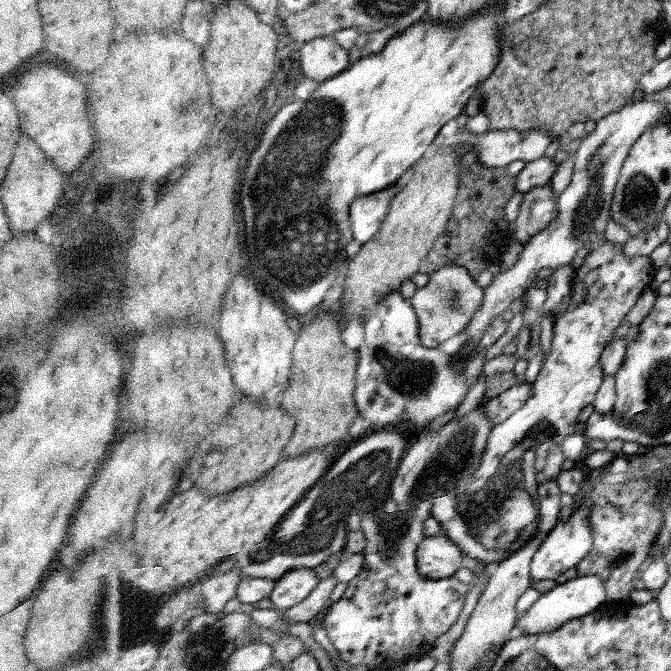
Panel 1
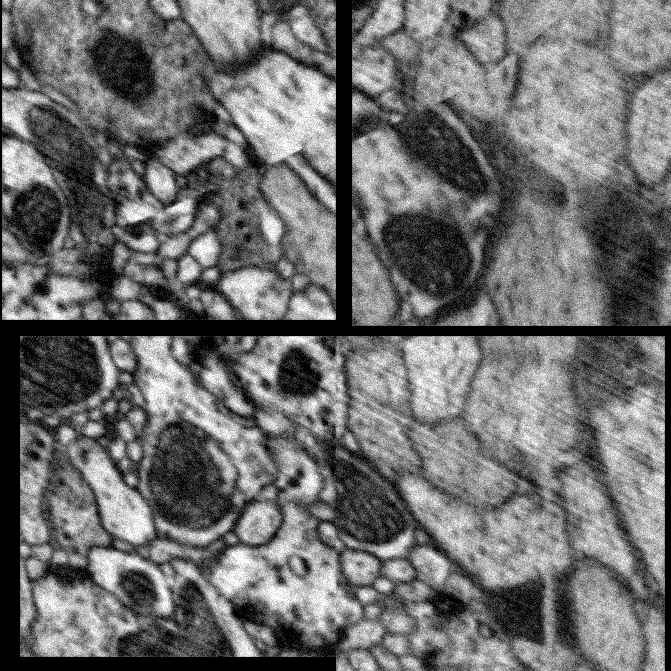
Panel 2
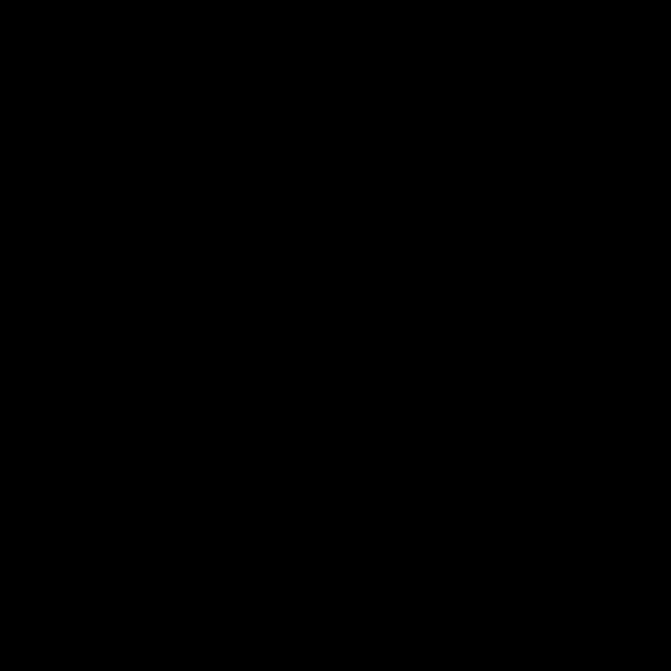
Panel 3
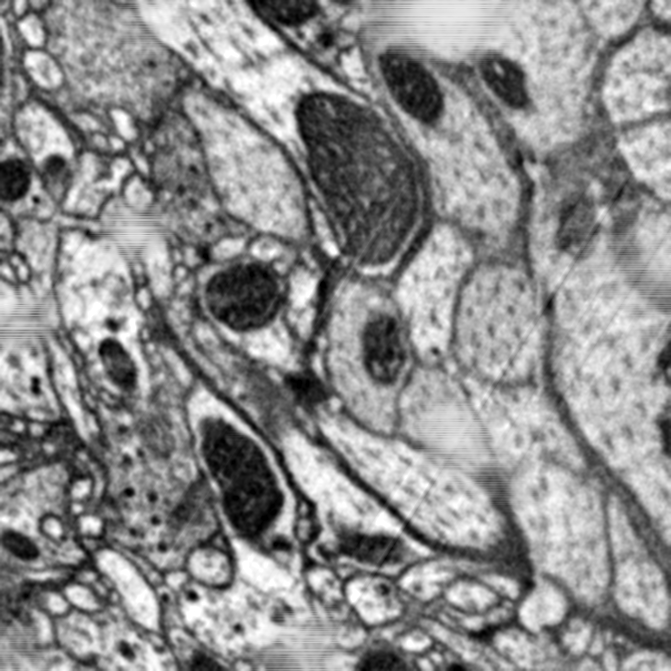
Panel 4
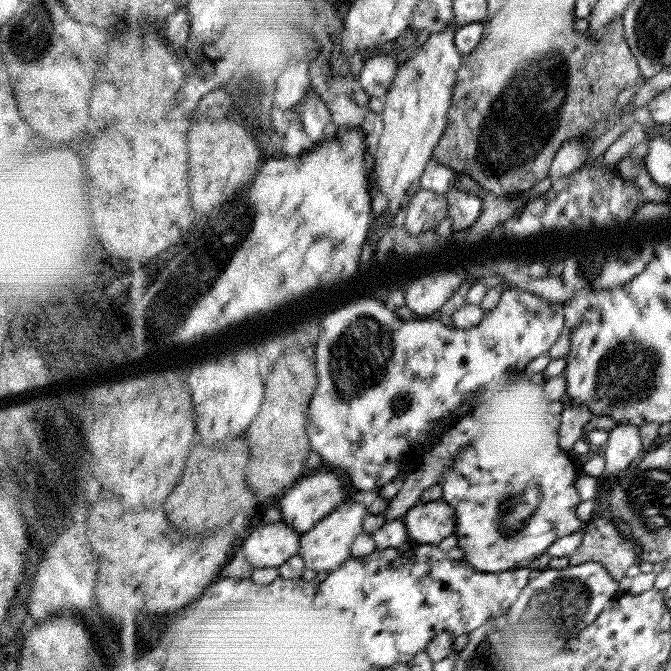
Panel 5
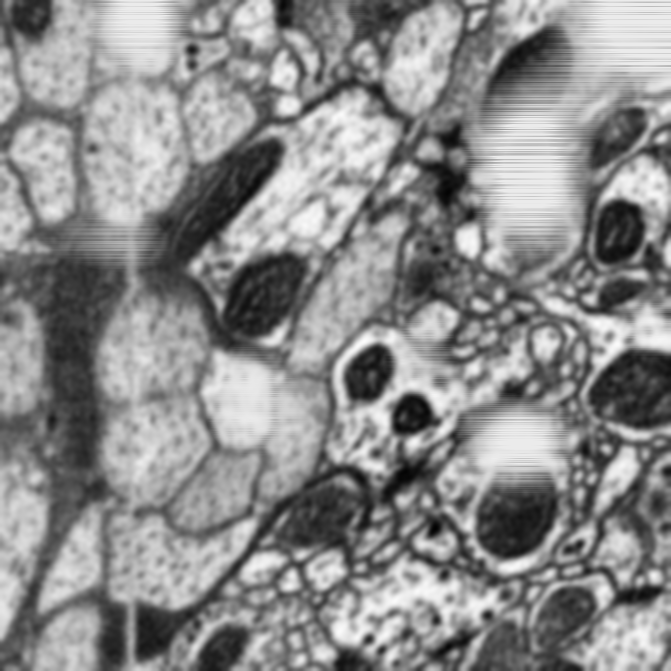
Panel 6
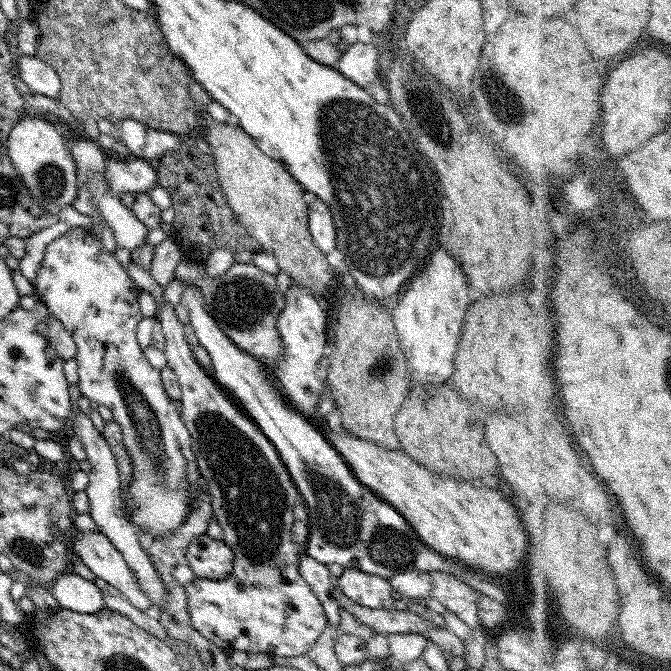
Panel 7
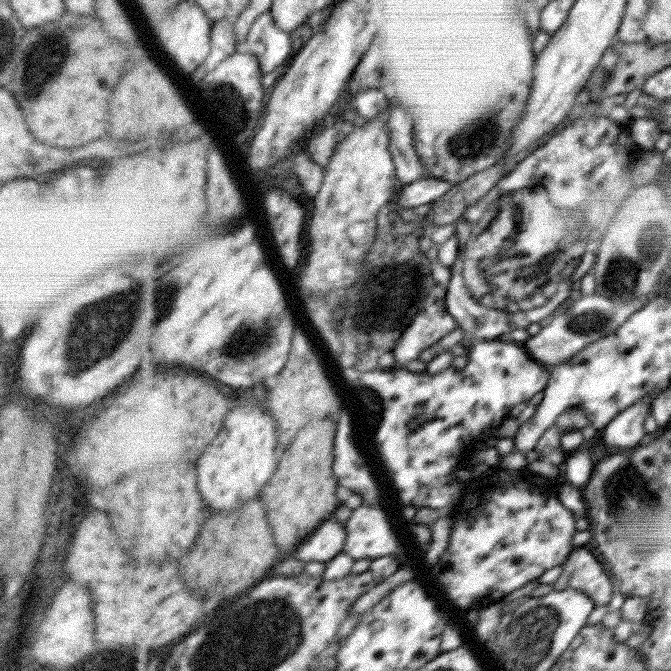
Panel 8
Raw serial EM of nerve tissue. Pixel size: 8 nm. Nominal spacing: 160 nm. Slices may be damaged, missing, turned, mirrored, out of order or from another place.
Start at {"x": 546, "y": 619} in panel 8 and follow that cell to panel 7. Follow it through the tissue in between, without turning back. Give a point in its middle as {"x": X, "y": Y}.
{"x": 74, "y": 593}

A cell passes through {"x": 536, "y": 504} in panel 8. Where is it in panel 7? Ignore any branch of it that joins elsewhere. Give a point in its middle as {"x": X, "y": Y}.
{"x": 86, "y": 289}

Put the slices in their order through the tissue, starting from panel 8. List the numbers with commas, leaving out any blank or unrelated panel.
8, 5, 6, 2, 1, 7, 4

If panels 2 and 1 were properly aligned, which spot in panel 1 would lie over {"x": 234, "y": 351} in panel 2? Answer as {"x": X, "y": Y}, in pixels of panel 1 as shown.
{"x": 489, "y": 368}

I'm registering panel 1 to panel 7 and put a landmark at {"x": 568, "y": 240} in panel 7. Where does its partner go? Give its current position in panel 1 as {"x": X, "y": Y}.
{"x": 120, "y": 234}

